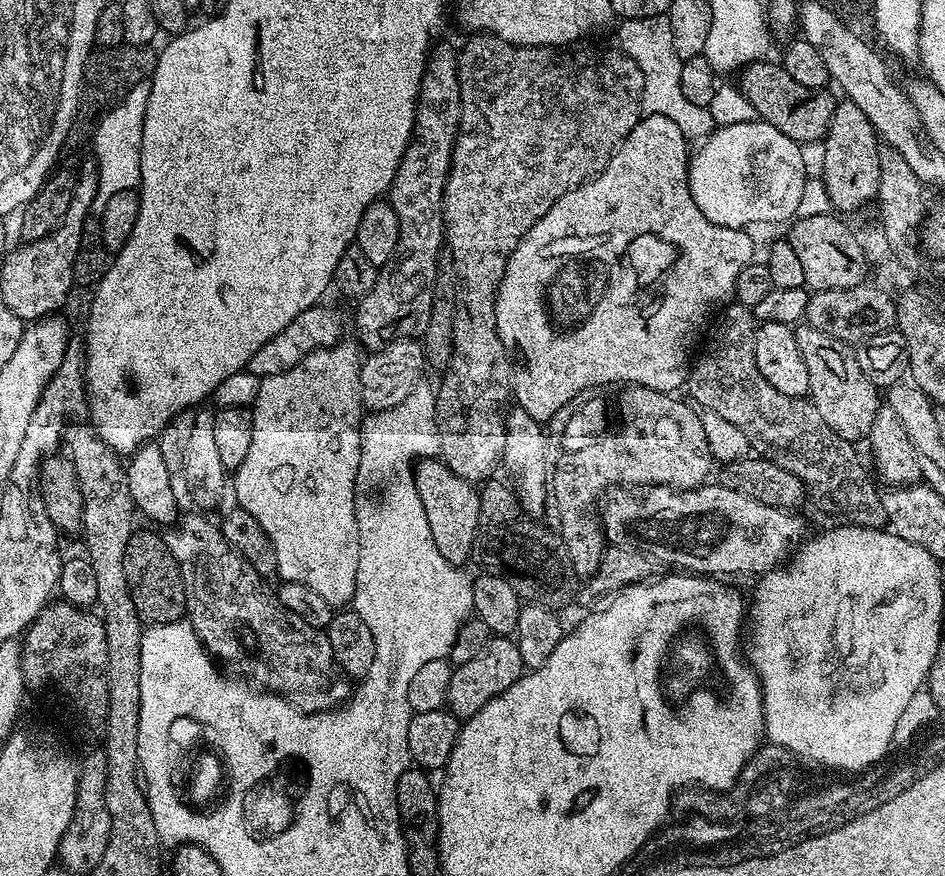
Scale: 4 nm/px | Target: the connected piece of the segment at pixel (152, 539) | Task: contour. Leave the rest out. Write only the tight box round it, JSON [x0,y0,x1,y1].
[124,531,188,626]

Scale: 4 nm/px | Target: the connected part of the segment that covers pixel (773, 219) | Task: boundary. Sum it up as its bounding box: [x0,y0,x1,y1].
[688,118,806,230]

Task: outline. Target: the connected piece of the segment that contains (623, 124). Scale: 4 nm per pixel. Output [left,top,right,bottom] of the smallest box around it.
[436,34,643,486]

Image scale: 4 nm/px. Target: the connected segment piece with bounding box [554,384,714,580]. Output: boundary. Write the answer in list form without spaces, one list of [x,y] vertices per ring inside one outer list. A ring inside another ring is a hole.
[[[641,384],[625,387],[621,392],[624,392],[620,396],[621,414],[644,420],[644,424],[630,425],[628,440],[615,448],[599,440],[578,450],[578,456],[566,460],[561,453],[554,462],[564,479],[565,493],[571,496],[572,492],[576,503],[567,504],[564,498],[555,501],[558,534],[569,549],[572,566],[580,580],[587,580],[597,572],[608,547],[597,507],[595,510],[592,506],[597,499],[598,502],[603,494],[621,488],[698,488],[711,477],[708,475],[714,467],[705,417],[687,399],[679,400],[679,395],[643,388]]]

